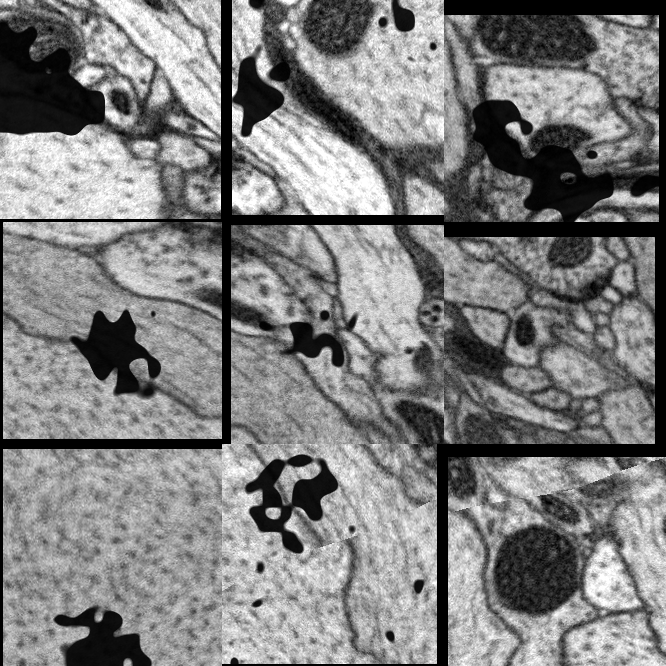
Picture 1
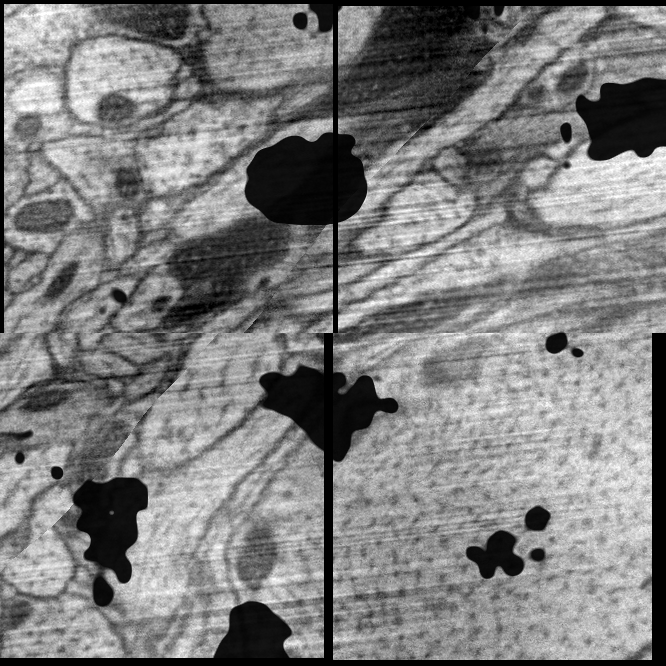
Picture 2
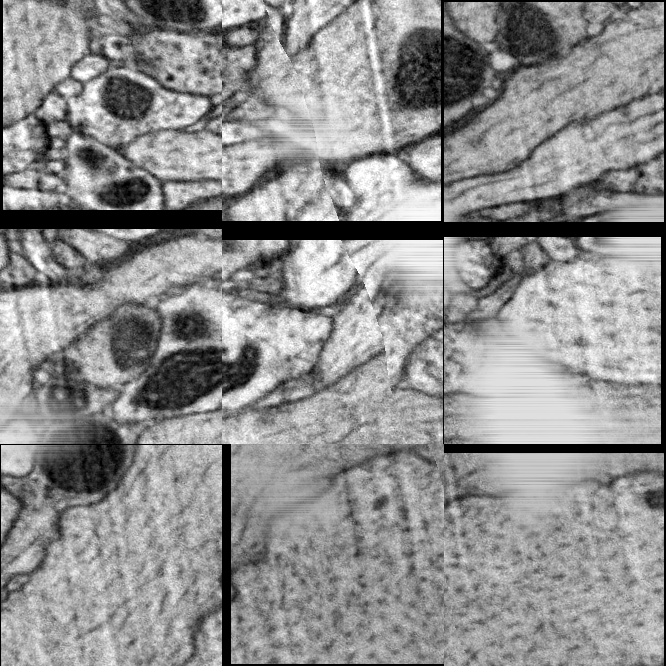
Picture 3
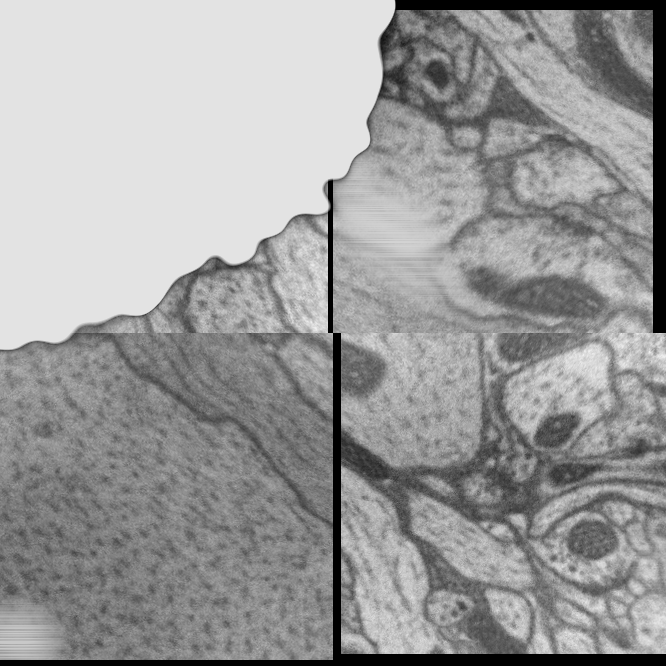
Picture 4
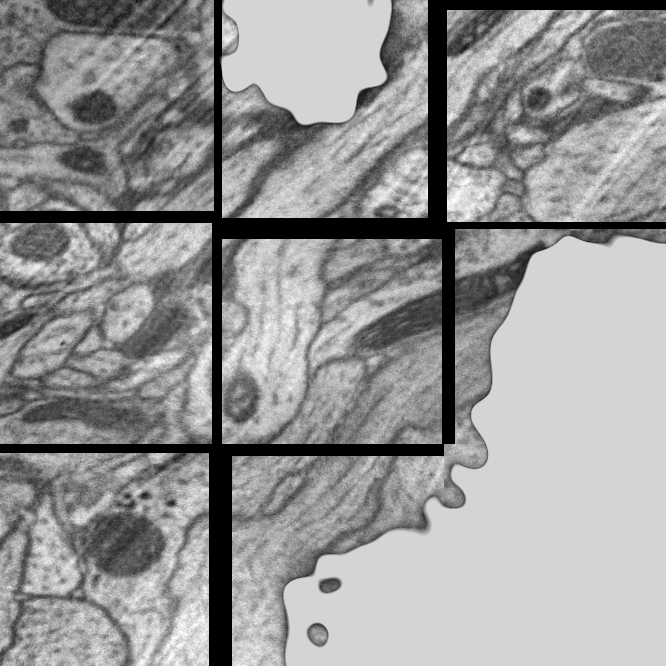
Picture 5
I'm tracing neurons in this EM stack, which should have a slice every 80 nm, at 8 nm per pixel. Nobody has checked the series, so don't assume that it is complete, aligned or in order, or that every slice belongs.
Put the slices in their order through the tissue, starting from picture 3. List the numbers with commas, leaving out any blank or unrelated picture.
3, 1, 4, 5, 2

